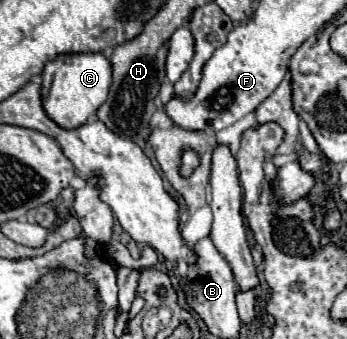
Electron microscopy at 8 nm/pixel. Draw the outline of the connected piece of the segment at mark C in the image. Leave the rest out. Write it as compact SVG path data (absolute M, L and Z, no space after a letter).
M72 54L58 56L48 62L42 72L42 106L48 118L64 130L74 130L76 126L84 126L88 118L92 118L100 104L108 98L108 90L112 84L112 64L104 58L104 54Z

